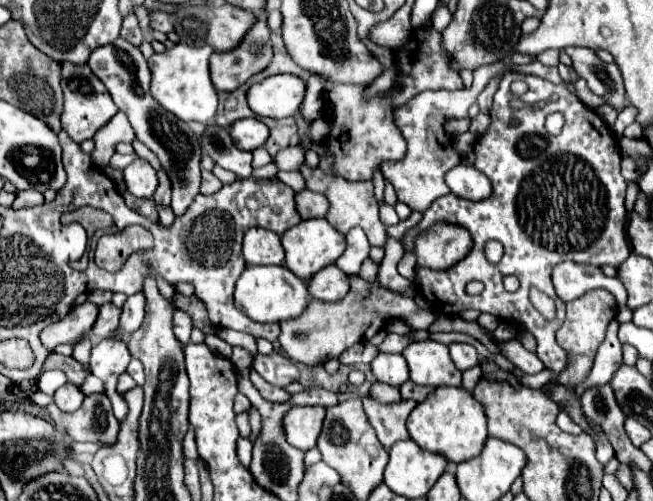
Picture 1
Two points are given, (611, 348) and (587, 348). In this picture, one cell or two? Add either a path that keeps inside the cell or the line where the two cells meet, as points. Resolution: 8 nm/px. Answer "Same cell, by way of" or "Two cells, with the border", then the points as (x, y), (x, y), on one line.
Two cells, with the border (574, 390), (591, 373), (599, 346), (605, 339), (607, 328), (616, 319)

